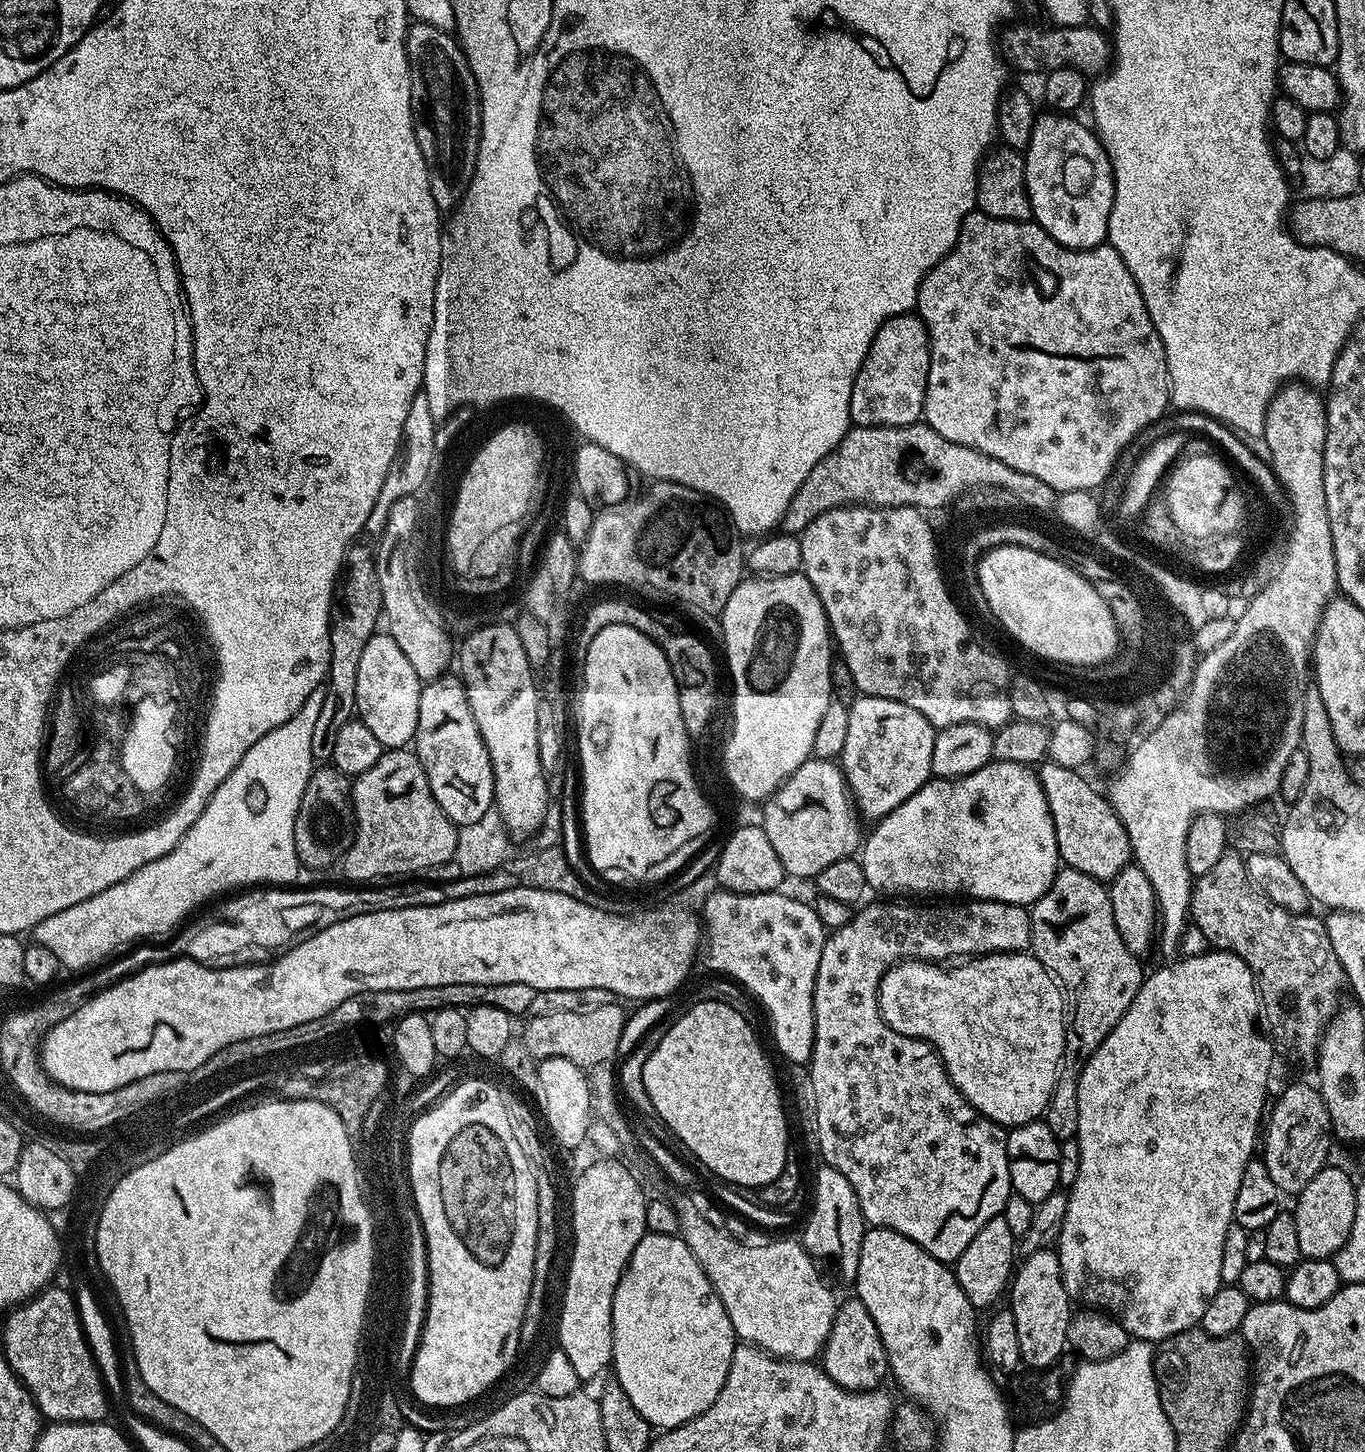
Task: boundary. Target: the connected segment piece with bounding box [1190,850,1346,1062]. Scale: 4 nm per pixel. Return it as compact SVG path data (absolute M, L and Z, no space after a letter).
M1229 850L1206 874L1195 877L1191 923L1206 934L1213 949L1233 952L1250 966L1263 1019L1265 1016L1276 1027L1298 1059L1315 1061L1320 1036L1341 1003L1339 988L1346 984L1338 954L1330 946L1319 915L1294 918L1293 913L1270 902L1252 887L1244 861L1240 852Z

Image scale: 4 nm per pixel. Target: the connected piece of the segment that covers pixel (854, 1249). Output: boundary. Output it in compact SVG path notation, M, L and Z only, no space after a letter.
M820 1166L816 1172L816 1197L812 1200L812 1213L804 1224L802 1235L802 1243L808 1255L820 1262L829 1260L848 1282L855 1281L858 1254L862 1250L865 1231L866 1221L850 1182L846 1182L838 1170Z

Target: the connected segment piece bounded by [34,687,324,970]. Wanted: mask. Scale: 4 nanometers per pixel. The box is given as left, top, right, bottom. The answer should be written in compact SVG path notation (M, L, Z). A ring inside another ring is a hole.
M318 687L314 690L314 694L310 694L310 698L306 698L306 702L298 714L294 714L294 718L290 718L290 722L286 722L277 728L269 728L264 736L258 738L258 742L254 742L254 746L250 746L250 750L246 750L246 758L242 758L234 770L226 778L226 782L222 782L222 786L218 786L218 790L212 792L210 802L214 802L214 798L226 802L226 808L218 808L222 812L214 812L214 810L202 810L202 814L198 814L198 822L194 822L194 826L190 826L190 830L186 830L186 834L182 838L182 842L178 842L178 846L174 846L174 850L170 850L170 854L166 854L162 858L158 858L154 862L150 862L146 866L142 866L137 872L130 874L130 878L126 878L122 882L118 882L114 886L110 886L110 890L102 890L102 894L94 894L94 898L90 898L86 902L78 902L78 906L70 906L70 910L62 910L56 914L50 914L50 918L46 918L42 922L38 922L38 926L34 930L35 943L46 946L46 950L51 950L54 958L58 958L58 962L65 969L68 968L84 968L82 970L91 969L93 966L99 965L101 962L107 961L112 955L111 952L115 948L120 948L123 944L128 944L131 940L143 941L143 936L156 936L159 932L168 932L187 912L192 912L199 906L203 900L208 900L211 896L216 896L219 892L228 892L231 888L244 888L247 884L262 884L258 886L288 886L291 880L295 878L299 872L302 872L302 865L296 847L294 846L294 822L298 814L298 806L302 802L302 794L306 782L314 771L314 761L312 759L312 751L310 750L310 738L314 734L314 725L318 719L318 713L322 711L322 698L324 697L324 688Z

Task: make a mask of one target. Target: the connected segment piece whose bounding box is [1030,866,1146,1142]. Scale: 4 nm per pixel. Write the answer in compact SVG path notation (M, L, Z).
M1067 866L1056 873L1052 888L1031 905L1031 955L1042 962L1062 985L1066 997L1064 1059L1056 1078L1054 1094L1048 1103L1046 1122L1056 1139L1075 1140L1078 1130L1078 1078L1086 1062L1102 1046L1106 1034L1126 1014L1130 1002L1138 994L1146 975L1141 957L1126 950L1118 926L1114 926L1114 910L1110 906L1107 887Z

